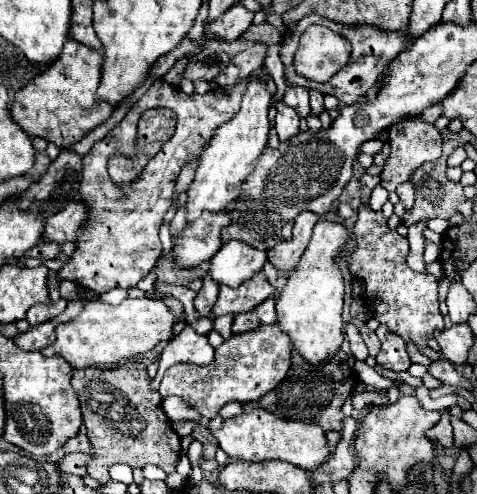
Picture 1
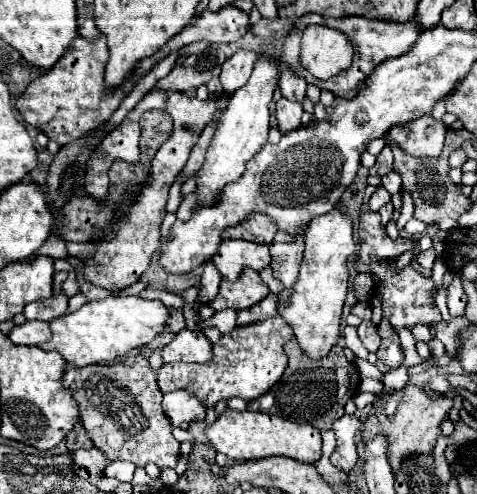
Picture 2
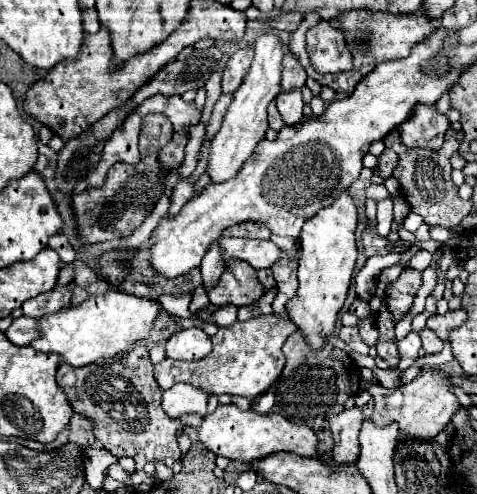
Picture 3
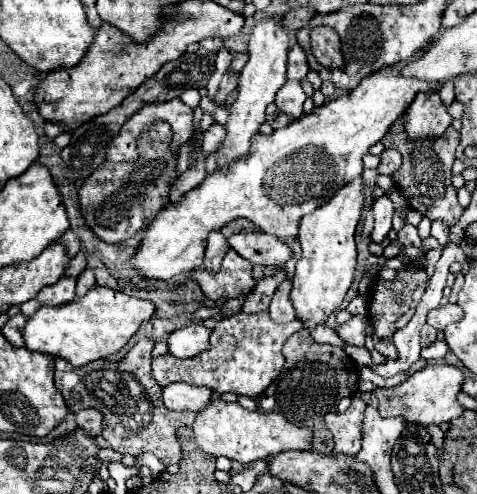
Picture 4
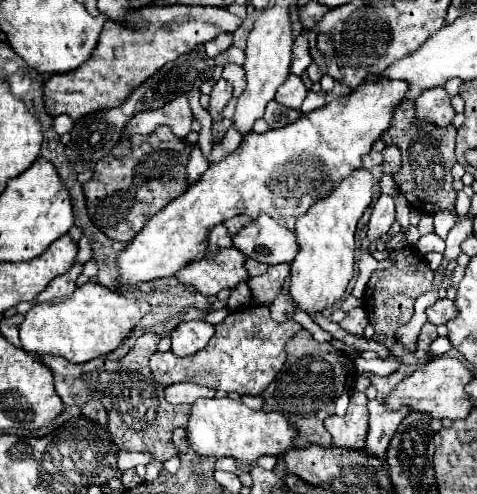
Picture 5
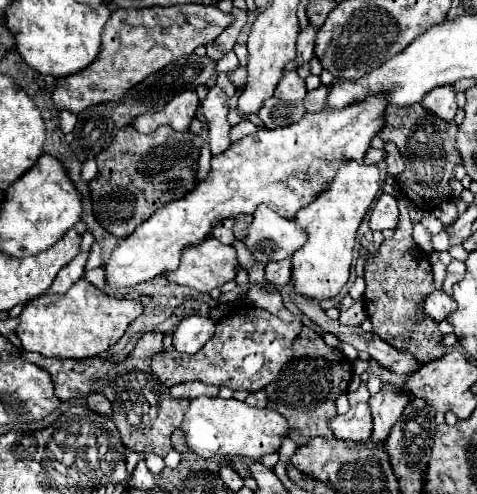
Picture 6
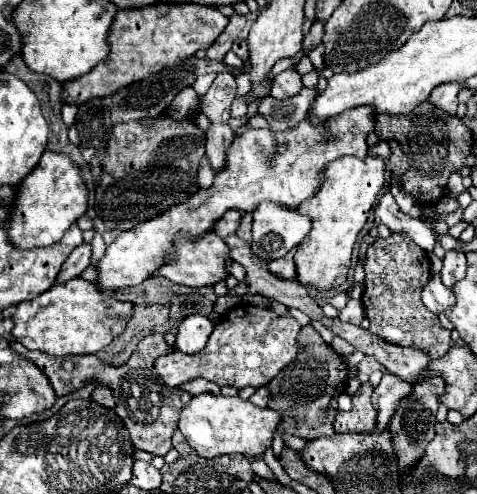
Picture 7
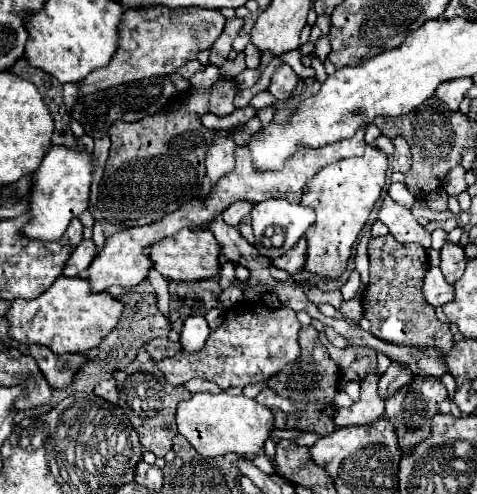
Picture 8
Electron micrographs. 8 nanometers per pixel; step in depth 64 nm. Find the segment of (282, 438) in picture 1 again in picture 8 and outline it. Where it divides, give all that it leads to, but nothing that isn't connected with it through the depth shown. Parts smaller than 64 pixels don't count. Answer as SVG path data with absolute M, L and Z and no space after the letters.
M194 394L190 400L182 402L176 412L178 432L194 446L202 456L220 456L236 452L240 456L254 456L262 450L274 428L274 414L270 408L260 406L256 400L246 396L220 394Z

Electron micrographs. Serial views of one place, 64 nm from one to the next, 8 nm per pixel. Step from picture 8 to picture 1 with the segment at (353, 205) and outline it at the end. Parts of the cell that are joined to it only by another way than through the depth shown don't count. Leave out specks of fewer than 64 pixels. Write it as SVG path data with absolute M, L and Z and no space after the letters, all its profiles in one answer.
M320 220L314 226L308 248L304 250L300 262L288 276L288 282L276 300L276 322L280 330L290 336L294 350L312 366L328 362L344 342L340 318L344 304L344 282L336 258L344 254L346 242L348 230L342 224Z

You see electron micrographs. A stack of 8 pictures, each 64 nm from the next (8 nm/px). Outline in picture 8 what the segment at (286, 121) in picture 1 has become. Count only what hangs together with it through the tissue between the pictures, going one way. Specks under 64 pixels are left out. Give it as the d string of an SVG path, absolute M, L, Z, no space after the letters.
M284 64L282 68L278 68L272 76L272 82L270 82L270 94L276 98L276 100L286 100L290 98L290 94L294 92L294 88L298 86L298 76L296 72Z

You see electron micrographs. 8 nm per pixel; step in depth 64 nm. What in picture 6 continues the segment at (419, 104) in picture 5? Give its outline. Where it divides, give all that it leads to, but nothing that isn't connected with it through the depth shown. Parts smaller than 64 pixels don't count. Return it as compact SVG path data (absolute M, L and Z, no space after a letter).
M438 86L432 92L428 92L428 96L424 96L424 100L420 104L434 116L448 122L456 116L456 110L458 110L454 96L456 96L456 92L452 90L452 86Z

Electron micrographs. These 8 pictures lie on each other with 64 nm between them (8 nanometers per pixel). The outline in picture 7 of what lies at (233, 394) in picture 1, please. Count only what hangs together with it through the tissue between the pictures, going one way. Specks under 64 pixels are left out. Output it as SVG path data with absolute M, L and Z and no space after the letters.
M240 304L218 320L204 350L196 354L174 350L170 354L158 356L154 368L168 386L182 386L194 378L204 378L218 386L234 386L238 390L246 386L260 388L276 378L276 374L296 358L296 336L300 328L302 326L292 316L282 318L272 310Z

